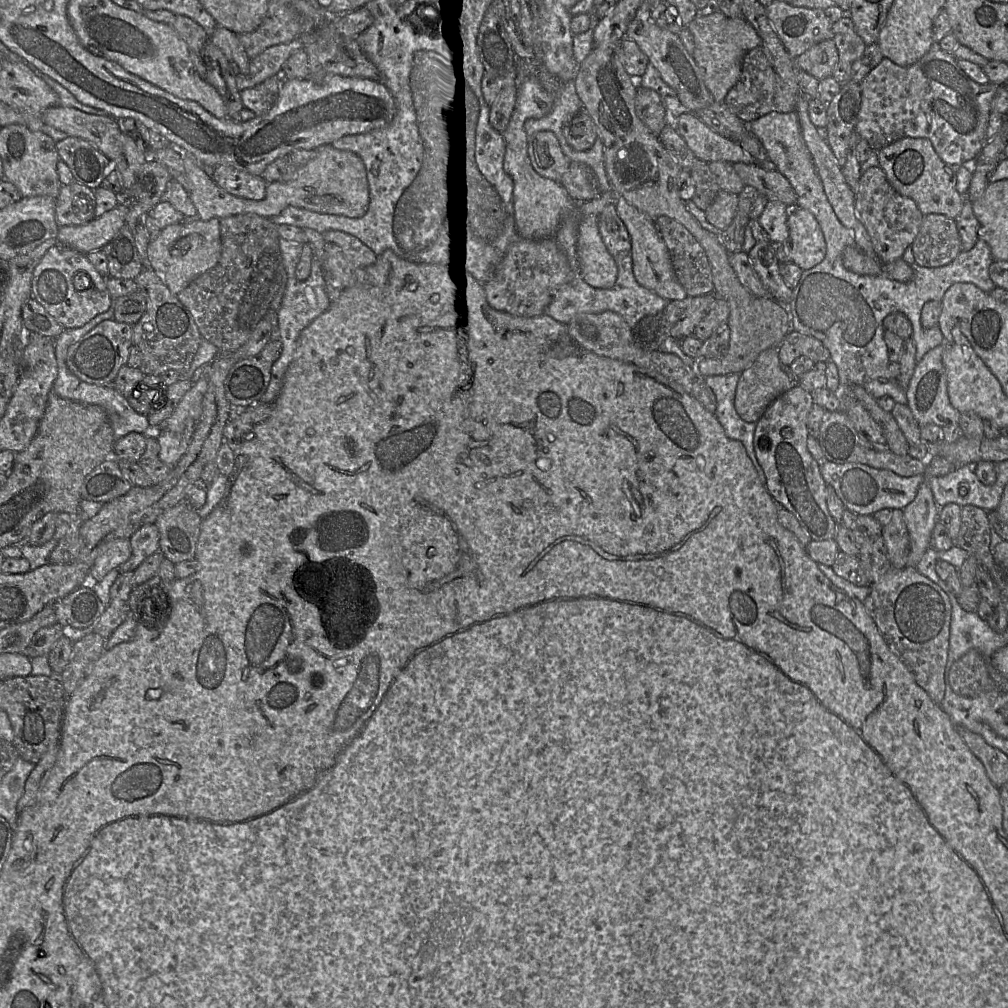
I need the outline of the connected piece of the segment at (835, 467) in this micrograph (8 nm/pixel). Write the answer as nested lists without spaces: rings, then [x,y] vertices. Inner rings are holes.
[[[824,460],[819,465],[827,487],[835,491],[847,510],[857,515],[873,515],[885,508],[903,510],[915,499],[924,482],[922,475],[903,477],[890,470],[876,469],[860,463],[837,464]]]

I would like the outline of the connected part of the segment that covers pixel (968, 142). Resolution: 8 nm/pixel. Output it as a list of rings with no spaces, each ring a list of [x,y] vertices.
[[[935,45],[920,60],[908,67],[884,58],[861,81],[861,107],[855,131],[875,151],[902,138],[927,138],[940,159],[951,167],[972,163],[986,143],[986,128],[991,105],[998,89],[994,83],[978,84],[958,66],[953,53]]]

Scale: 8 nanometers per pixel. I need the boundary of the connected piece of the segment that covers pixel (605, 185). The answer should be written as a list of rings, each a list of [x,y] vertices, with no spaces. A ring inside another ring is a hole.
[[[558,137],[557,139],[569,161],[586,164],[594,171],[601,194],[611,190],[611,184],[605,171],[603,143],[599,137],[597,137],[593,146],[586,151],[574,150],[568,144],[566,138]]]

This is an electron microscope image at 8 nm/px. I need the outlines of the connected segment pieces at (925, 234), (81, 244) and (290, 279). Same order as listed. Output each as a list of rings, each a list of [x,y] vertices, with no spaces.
[[[942,214],[925,215],[911,247],[919,266],[937,268],[951,263],[962,252],[955,220]]]
[[[120,203],[99,217],[80,225],[60,226],[57,241],[81,253],[103,249],[126,224],[128,205]]]
[[[280,238],[280,250],[287,274],[286,289],[283,294],[281,305],[277,310],[278,339],[282,343],[282,351],[280,357],[271,367],[271,378],[265,393],[260,400],[263,403],[273,403],[275,401],[281,391],[284,375],[295,358],[301,331],[315,318],[324,313],[331,302],[327,294],[326,279],[321,261],[313,257],[309,276],[304,280],[297,279],[295,271],[300,259],[301,249],[301,243]]]

